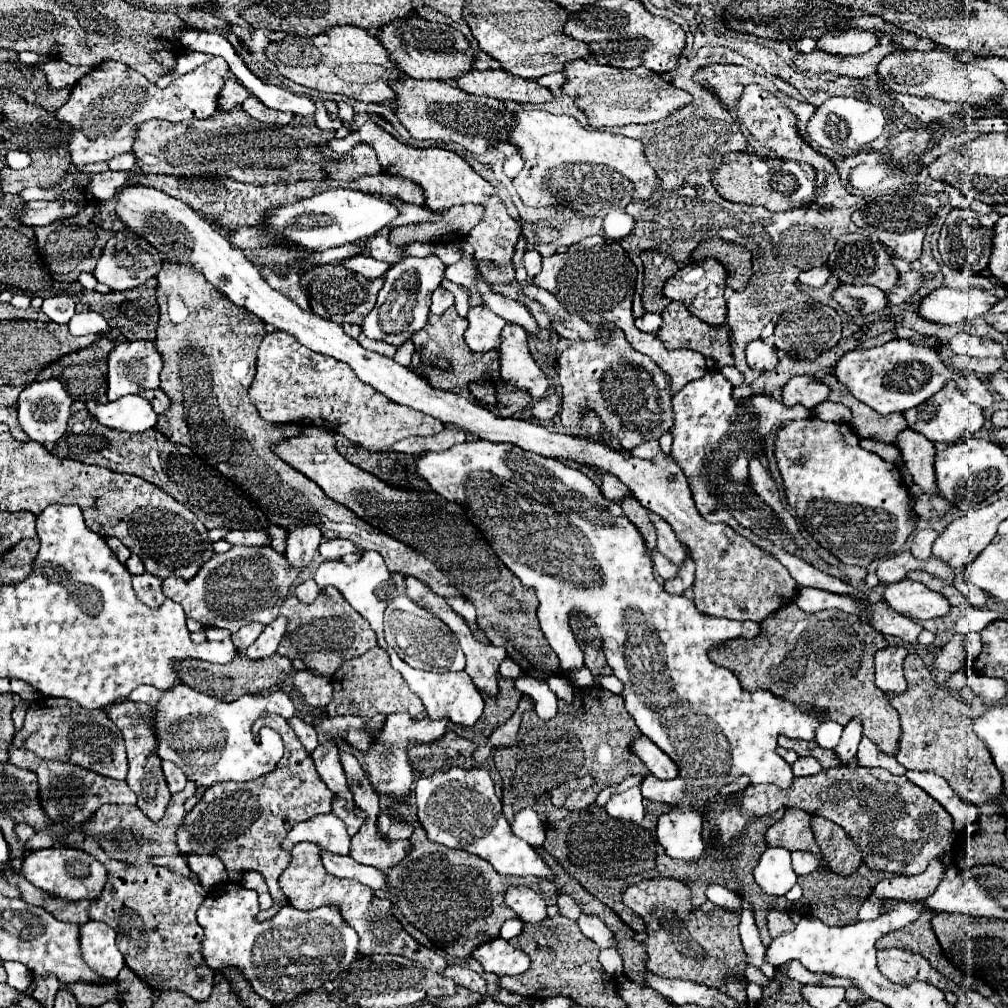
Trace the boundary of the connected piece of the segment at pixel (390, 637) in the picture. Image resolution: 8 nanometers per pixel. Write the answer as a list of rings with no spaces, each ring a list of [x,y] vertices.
[[[405,595],[391,599],[391,603],[385,609],[385,641],[391,645],[391,649],[395,649],[395,653],[405,663],[409,663],[415,669],[433,671],[433,673],[463,669],[463,653],[451,629],[441,619],[421,609],[417,603],[413,603]]]

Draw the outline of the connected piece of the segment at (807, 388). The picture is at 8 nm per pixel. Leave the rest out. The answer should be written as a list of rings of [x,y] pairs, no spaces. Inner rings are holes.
[[[799,375],[789,379],[789,383],[781,391],[781,397],[785,397],[785,405],[801,403],[803,407],[813,409],[815,405],[827,401],[829,393],[829,387],[825,387],[825,383],[817,381],[815,377]]]

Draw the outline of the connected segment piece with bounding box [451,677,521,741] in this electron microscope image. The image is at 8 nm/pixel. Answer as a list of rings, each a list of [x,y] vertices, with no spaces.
[[[501,677],[499,685],[501,685],[501,693],[499,693],[501,701],[485,701],[483,715],[479,717],[479,721],[473,727],[451,725],[451,729],[455,729],[461,737],[471,741],[471,739],[487,739],[499,725],[503,725],[515,713],[521,695],[517,693],[511,679]]]

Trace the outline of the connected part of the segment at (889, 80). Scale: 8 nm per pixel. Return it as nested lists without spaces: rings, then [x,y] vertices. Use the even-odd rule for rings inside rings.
[[[897,51],[879,63],[877,73],[891,91],[933,97],[939,101],[981,103],[989,99],[999,99],[1005,93],[1005,85],[1001,85],[1001,81],[993,73],[977,65],[963,63],[953,51]]]

